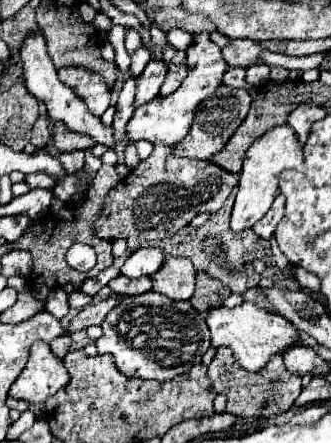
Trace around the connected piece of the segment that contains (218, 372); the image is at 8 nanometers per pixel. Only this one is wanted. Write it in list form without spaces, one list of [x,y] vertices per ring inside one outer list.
[[[221,347],[215,353],[207,375],[209,375],[209,381],[215,389],[215,393],[223,393],[227,397],[227,409],[225,411],[235,415],[235,417],[275,417],[275,415],[293,407],[293,403],[295,403],[295,399],[303,387],[301,375],[291,373],[283,365],[283,357],[273,355],[261,371],[249,373],[243,367],[233,363],[231,351],[227,351],[227,347]]]

